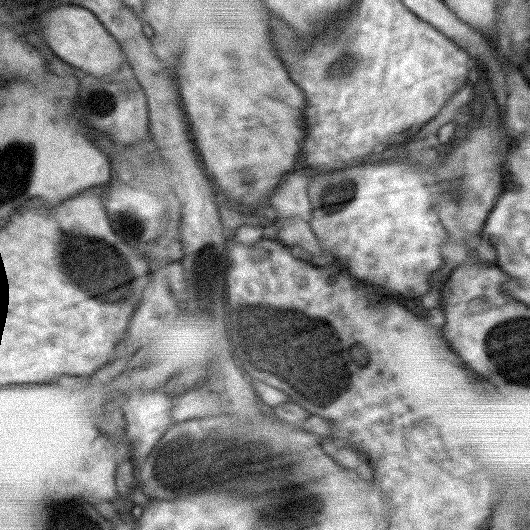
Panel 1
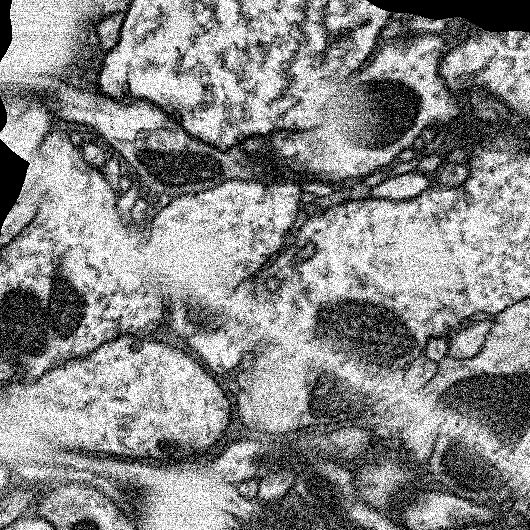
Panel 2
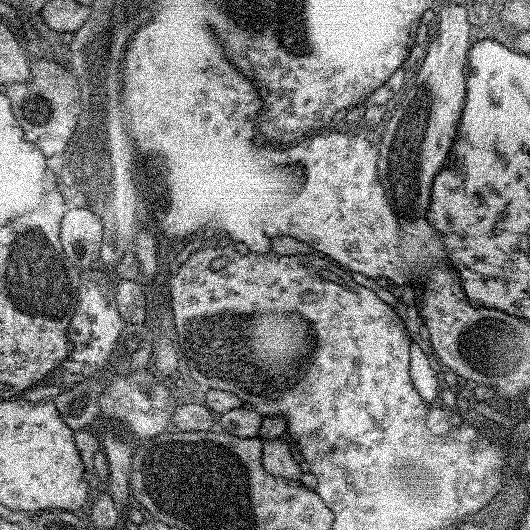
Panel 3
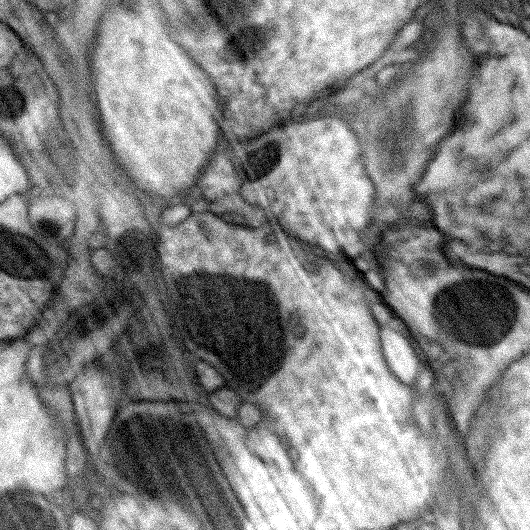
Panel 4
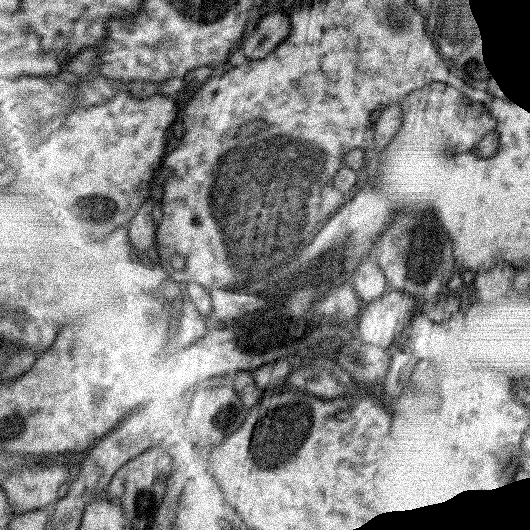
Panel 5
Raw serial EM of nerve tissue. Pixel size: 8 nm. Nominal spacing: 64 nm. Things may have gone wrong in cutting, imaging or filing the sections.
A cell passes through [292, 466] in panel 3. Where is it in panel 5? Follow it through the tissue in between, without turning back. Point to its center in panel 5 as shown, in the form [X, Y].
[386, 128]

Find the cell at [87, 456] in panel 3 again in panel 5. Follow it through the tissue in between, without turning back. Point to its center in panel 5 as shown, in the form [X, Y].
[424, 380]

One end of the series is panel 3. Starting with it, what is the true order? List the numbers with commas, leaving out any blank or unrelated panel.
3, 2, 4, 1, 5

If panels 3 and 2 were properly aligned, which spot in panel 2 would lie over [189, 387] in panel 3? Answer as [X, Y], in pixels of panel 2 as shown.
[386, 416]

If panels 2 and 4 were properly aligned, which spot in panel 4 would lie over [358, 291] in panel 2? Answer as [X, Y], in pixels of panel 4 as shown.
[288, 320]

